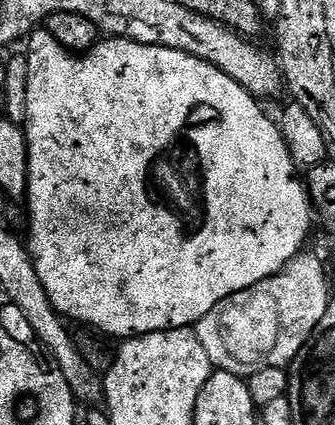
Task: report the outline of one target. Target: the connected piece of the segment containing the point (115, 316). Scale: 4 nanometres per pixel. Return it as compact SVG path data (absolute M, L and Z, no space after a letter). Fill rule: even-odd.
M37 29L28 36L26 46L28 46L28 51L26 50L28 84L26 85L26 113L24 114L26 138L28 140L28 193L26 196L26 212L28 218L26 236L28 235L28 239L26 238L26 246L29 255L32 256L34 269L38 273L38 281L42 281L42 289L46 289L46 293L50 297L54 309L65 320L73 321L72 319L77 319L80 325L83 325L85 328L99 331L100 334L105 337L117 335L117 340L120 341L130 339L133 335L149 335L155 331L179 331L181 329L188 329L195 325L202 317L206 317L206 313L210 313L210 309L214 309L214 305L218 305L218 301L222 301L226 297L230 297L239 291L250 289L254 285L258 285L258 281L274 277L287 263L295 258L296 255L301 254L301 252L305 250L304 242L307 241L308 234L312 231L312 219L314 223L314 200L308 193L305 180L302 178L295 161L290 157L290 149L286 149L286 141L282 137L277 120L273 118L273 116L271 119L271 117L256 104L259 103L257 96L252 95L246 89L242 89L242 85L238 85L238 81L226 77L226 73L222 73L217 67L210 65L206 61L202 61L198 57L194 57L190 53L182 53L178 49L170 49L169 47L155 47L149 43L135 43L135 41L127 37L108 37L103 41L97 42L95 47L90 48L86 52L73 53L67 51L49 31L46 29ZM181 129L190 129L194 133L196 143L202 145L202 150L204 150L206 165L210 168L207 178L207 184L209 185L210 222L206 225L205 234L199 236L196 236L196 221L194 221L196 217L180 217L180 221L178 221L178 217L172 215L166 220L163 215L158 212L157 208L152 207L152 202L148 200L148 195L144 195L143 178L147 176L149 164L154 161L158 147L162 145L162 141L165 140L170 133L175 133L175 131L180 131ZM167 222L169 224L180 223L180 228L174 229Z

